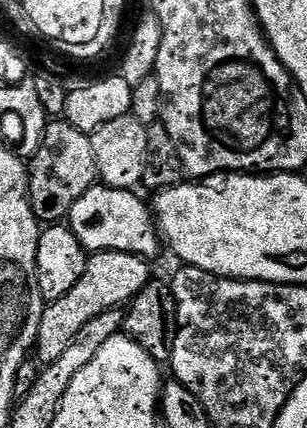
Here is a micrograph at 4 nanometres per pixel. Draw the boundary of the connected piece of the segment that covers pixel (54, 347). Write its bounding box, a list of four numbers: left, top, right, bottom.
[34,250,152,364]

